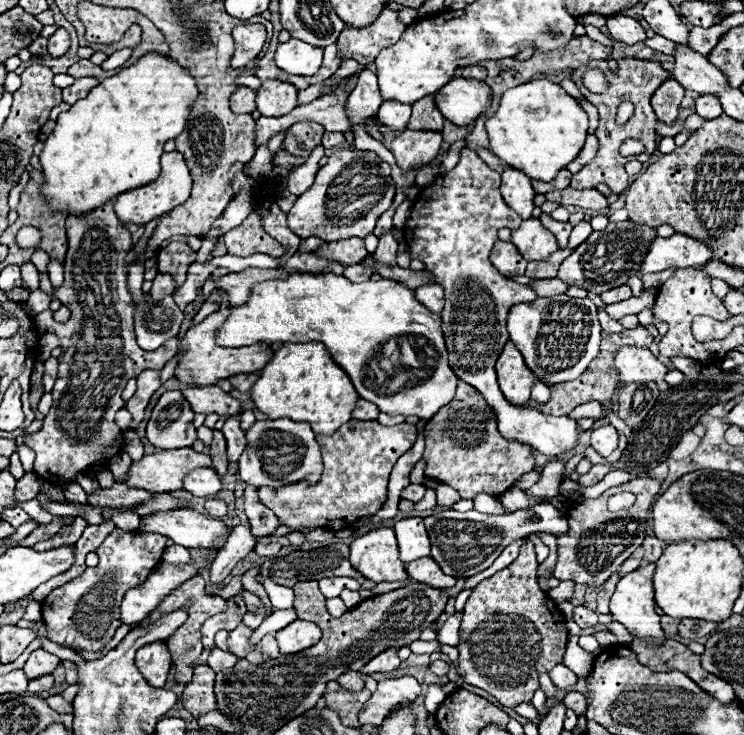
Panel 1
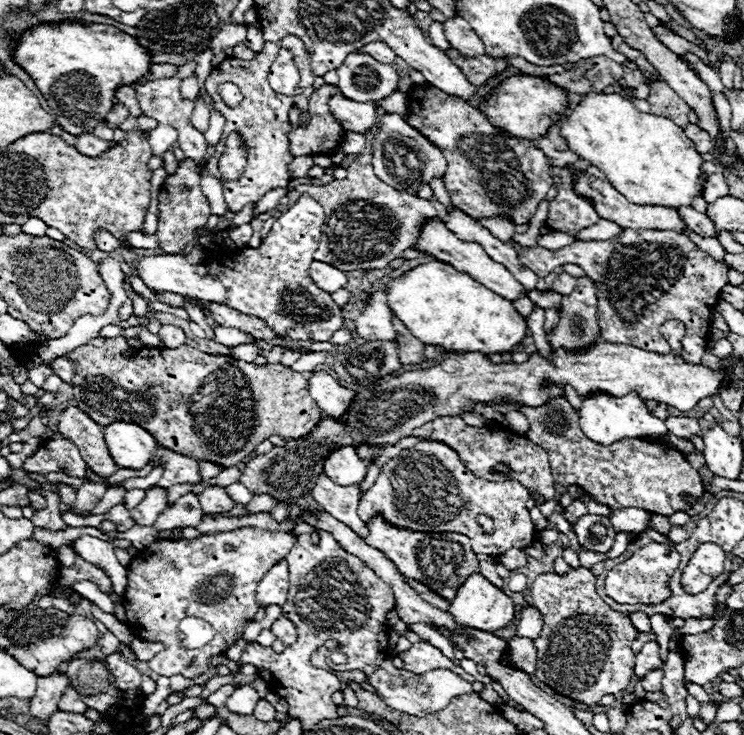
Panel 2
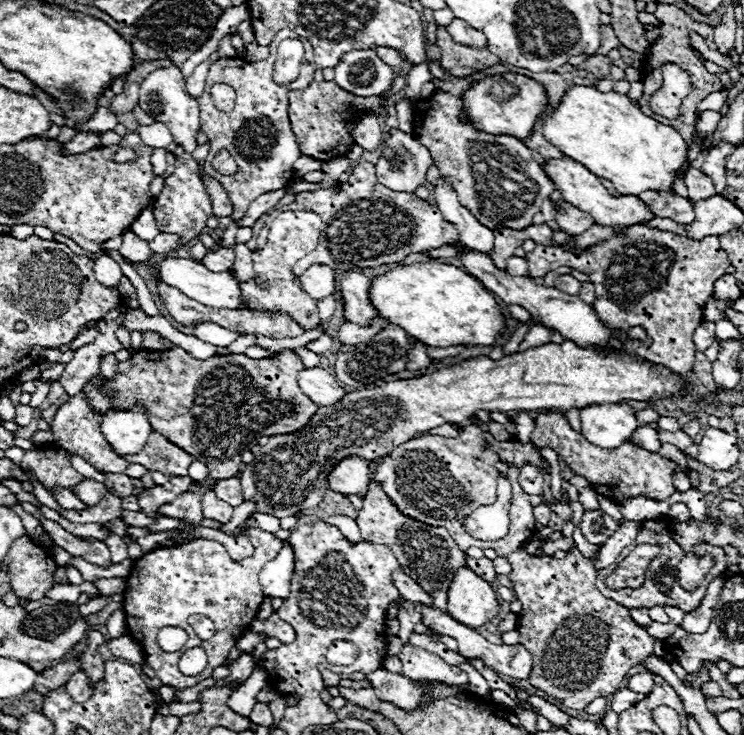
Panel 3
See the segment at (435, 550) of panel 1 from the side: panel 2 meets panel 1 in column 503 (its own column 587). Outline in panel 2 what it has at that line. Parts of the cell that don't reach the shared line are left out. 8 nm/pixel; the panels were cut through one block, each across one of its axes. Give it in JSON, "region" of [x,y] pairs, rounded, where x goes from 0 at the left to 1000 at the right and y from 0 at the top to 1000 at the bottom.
{"region":[[[785,699],[772,710],[772,727],[788,748],[796,751],[820,751],[820,743],[825,740],[828,721],[823,710],[815,702],[804,699]]]}

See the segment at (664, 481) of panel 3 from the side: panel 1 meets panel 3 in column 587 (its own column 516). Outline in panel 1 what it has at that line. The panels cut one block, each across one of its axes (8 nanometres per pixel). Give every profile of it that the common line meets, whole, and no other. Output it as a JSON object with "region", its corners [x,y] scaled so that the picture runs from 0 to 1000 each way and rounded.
{"region":[[[618,520],[608,547],[573,574],[570,590],[573,612],[567,626],[573,629],[573,648],[613,664],[621,678],[637,678],[648,669],[675,675],[702,645],[718,637],[715,610],[677,596],[669,588],[661,552],[656,552],[651,539],[626,520]]]}

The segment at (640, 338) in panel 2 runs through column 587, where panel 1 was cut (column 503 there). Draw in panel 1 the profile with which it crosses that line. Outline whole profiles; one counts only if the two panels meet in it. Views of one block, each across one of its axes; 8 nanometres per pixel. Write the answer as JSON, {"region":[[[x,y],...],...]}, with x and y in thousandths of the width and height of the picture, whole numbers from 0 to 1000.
{"region":[[[675,327],[664,332],[659,354],[672,367],[672,373],[696,373],[696,376],[704,373],[710,359],[704,351],[699,351],[699,343],[694,340],[694,335],[688,335],[688,329]]]}

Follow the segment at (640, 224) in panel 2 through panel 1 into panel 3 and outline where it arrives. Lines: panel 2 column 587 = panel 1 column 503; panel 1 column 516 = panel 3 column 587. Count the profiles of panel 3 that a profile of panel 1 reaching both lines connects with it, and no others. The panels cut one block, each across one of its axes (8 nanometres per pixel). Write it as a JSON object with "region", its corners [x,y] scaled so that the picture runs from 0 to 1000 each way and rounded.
{"region":[[[766,215],[731,218],[731,220],[726,220],[726,226],[739,239],[745,253],[753,259],[755,272],[766,275],[772,283],[777,283],[782,288],[790,288],[798,297],[798,302],[806,307],[847,307],[847,305],[863,305],[866,299],[879,297],[879,291],[874,291],[874,286],[868,286],[868,280],[863,280],[863,275],[858,275],[855,267],[828,269],[828,267],[817,264],[817,259],[809,253],[809,245],[804,239],[798,239],[782,223],[777,223]]]}

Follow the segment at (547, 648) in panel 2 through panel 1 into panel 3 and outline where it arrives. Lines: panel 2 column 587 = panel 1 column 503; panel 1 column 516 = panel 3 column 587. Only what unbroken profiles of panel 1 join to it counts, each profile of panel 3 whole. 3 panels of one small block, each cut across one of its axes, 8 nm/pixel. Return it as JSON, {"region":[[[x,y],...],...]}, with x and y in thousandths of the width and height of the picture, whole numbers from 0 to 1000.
{"region":[[[774,740],[758,762],[747,762],[739,756],[723,759],[707,754],[704,748],[694,748],[691,754],[683,756],[683,765],[688,767],[688,778],[683,786],[694,814],[702,822],[696,852],[694,852],[699,860],[699,876],[707,879],[707,884],[715,890],[718,898],[712,931],[734,941],[737,947],[753,952],[761,963],[785,966],[798,950],[806,947],[817,950],[833,936],[844,912],[862,903],[878,887],[880,868],[847,841],[839,824],[825,819],[823,814],[812,814],[804,805],[798,795],[804,784],[804,776],[798,773],[798,762],[788,759]]]}

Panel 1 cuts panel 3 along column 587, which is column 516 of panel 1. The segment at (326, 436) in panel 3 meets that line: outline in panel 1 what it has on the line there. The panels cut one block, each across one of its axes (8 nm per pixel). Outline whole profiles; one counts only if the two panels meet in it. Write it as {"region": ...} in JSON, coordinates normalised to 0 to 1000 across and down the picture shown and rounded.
{"region":[[[680,465],[669,493],[669,525],[683,547],[691,552],[704,552],[712,544],[712,528],[718,522],[718,509],[704,498],[702,482],[694,476],[688,465]]]}

